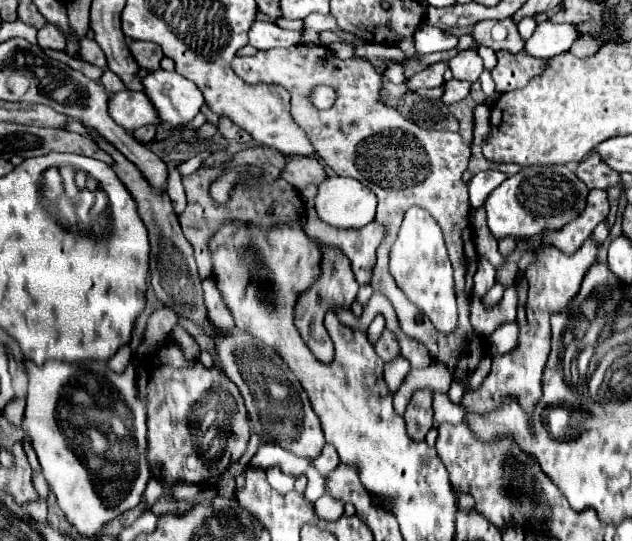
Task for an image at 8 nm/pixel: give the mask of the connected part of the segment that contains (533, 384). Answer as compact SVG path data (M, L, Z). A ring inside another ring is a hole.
M588 238L574 254L564 254L558 248L540 248L536 250L538 262L530 264L518 280L518 294L522 296L524 290L528 292L526 306L524 302L518 306L518 326L520 326L520 342L518 346L508 354L498 354L492 358L492 370L486 376L484 384L478 390L472 390L464 396L462 404L468 408L468 412L486 414L494 410L502 396L520 396L520 406L531 415L534 404L538 402L542 394L542 368L546 364L548 352L550 352L550 314L562 310L562 306L568 306L568 302L576 296L580 290L582 278L586 270L596 262L598 248ZM526 280L526 282L524 282ZM524 312L524 320L522 320Z

